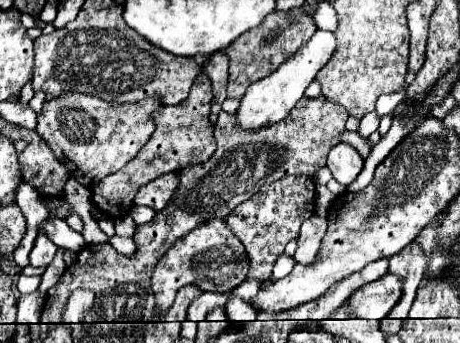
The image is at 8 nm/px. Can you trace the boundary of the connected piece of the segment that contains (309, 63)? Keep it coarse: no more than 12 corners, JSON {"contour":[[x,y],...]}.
{"contour":[[317,30],[237,110],[245,130],[283,120],[333,58],[333,32]]}

